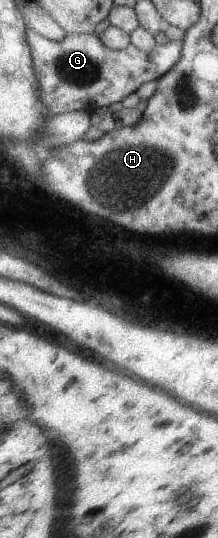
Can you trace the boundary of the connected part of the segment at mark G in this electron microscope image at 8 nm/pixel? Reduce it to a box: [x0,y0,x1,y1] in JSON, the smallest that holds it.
[28,28,186,116]

